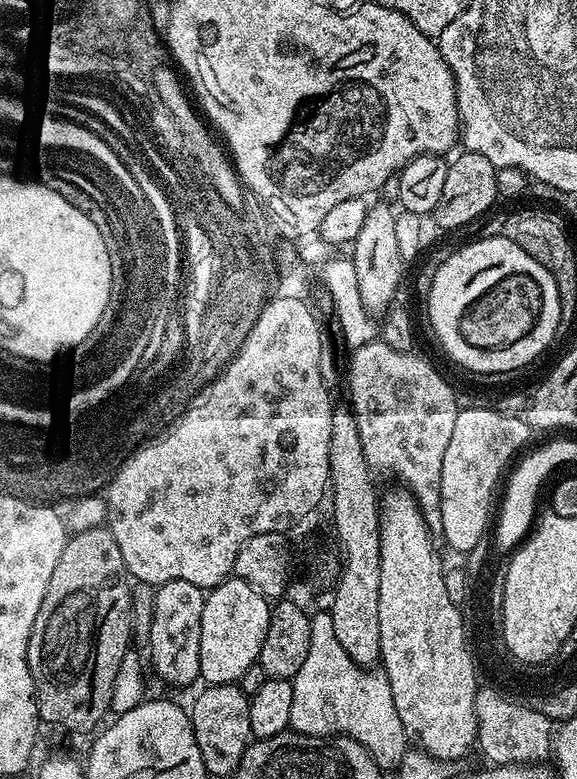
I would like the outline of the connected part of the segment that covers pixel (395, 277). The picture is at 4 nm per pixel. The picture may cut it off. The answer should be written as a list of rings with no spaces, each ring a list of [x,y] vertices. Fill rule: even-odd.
[[[373,203],[366,214],[366,222],[362,222],[362,230],[358,230],[358,238],[350,245],[350,259],[357,268],[362,302],[375,318],[383,317],[397,303],[396,291],[404,280],[406,262],[398,248],[396,215],[390,205]]]

